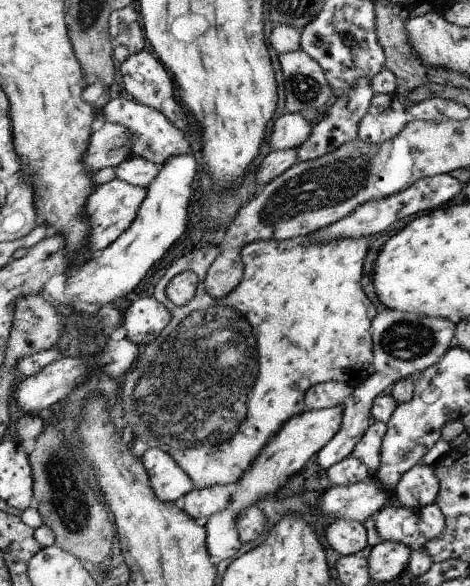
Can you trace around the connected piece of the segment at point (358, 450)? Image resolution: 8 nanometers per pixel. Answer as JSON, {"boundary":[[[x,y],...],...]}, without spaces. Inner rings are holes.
{"boundary":[[[375,420],[374,423],[367,429],[367,433],[355,449],[353,456],[360,461],[363,461],[371,474],[377,473],[379,463],[381,463],[381,445],[383,437],[386,435],[387,427],[382,422]]]}

